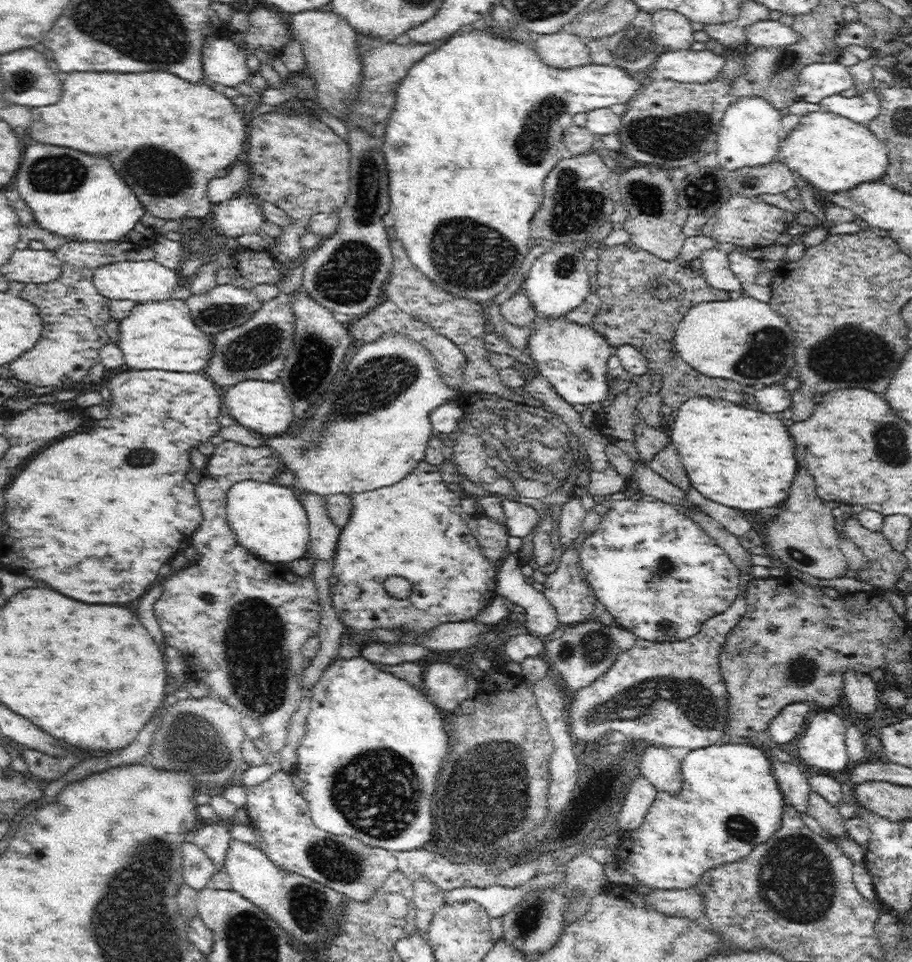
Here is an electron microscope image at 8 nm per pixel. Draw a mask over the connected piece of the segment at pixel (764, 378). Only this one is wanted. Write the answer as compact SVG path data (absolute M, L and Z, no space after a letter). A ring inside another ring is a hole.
M743 296L738 299L726 299L723 301L708 301L695 304L688 312L681 324L678 324L674 333L674 346L686 364L700 372L701 376L712 378L726 378L738 381L742 386L753 386L756 391L770 386L770 384L784 382L794 369L795 355L794 330L778 311L769 303Z

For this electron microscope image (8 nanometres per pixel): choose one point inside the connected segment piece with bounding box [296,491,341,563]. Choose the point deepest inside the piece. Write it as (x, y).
(324, 533)

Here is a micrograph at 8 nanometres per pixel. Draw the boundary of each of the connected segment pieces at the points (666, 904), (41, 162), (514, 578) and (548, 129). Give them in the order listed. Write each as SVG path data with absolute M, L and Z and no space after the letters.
M654 889L645 894L645 904L666 916L681 916L700 922L704 922L706 917L701 896L699 894L691 895L686 889Z
M28 146L16 174L16 188L32 208L40 228L73 241L108 242L125 238L145 212L138 197L120 180L106 158L92 158L64 146Z
M510 553L505 559L501 560L497 571L496 594L502 595L508 602L517 604L525 609L526 621L523 628L528 635L532 636L532 638L548 638L560 626L556 609L543 592L537 592L532 585L525 581L521 571L522 565L518 559L519 557L516 553Z
M473 27L462 28L446 44L438 47L434 52L426 54L418 60L406 78L397 88L394 112L386 123L383 135L382 152L388 170L389 212L394 218L395 238L402 241L408 258L418 267L418 270L432 279L438 287L460 298L472 299L482 305L496 298L504 291L506 285L516 276L522 261L526 258L531 242L530 220L536 214L543 201L544 182L548 174L563 158L570 158L573 154L566 148L563 132L570 128L572 119L578 113L588 113L595 109L609 108L614 104L625 104L633 99L637 90L642 88L648 75L633 75L624 69L611 65L586 64L576 68L563 70L554 66L547 66L538 55L535 46L522 41L505 40L496 33L477 30Z

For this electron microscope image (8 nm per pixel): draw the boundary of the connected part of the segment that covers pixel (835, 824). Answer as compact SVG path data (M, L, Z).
M816 792L810 793L807 814L817 820L820 828L832 837L845 837L845 818L839 813L838 807L829 804Z

